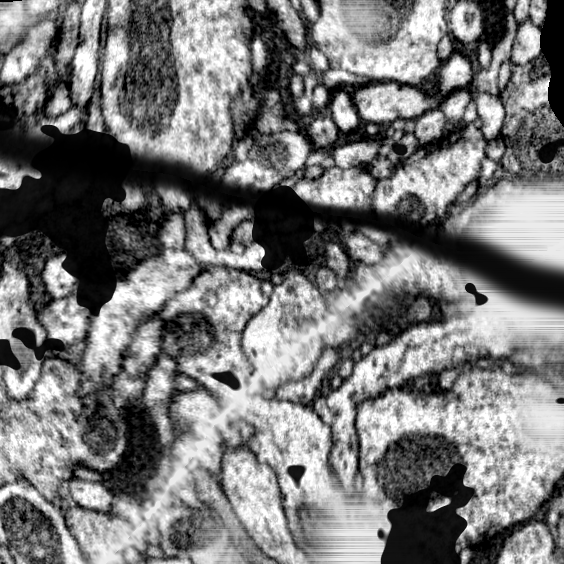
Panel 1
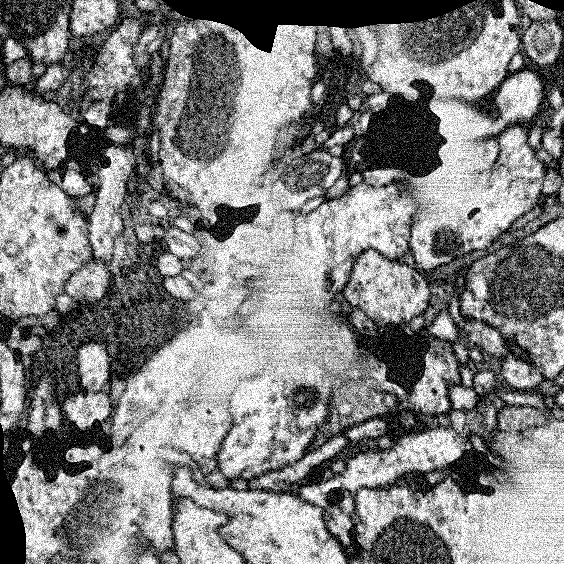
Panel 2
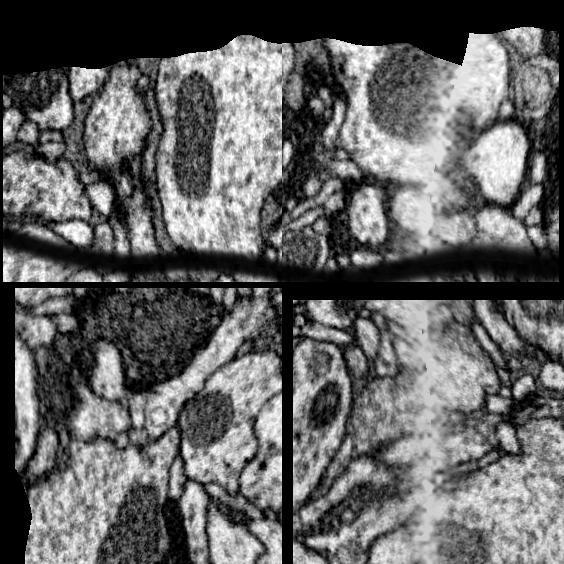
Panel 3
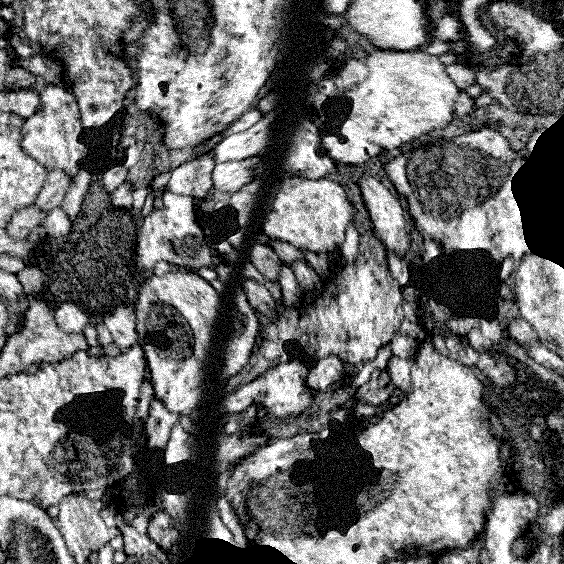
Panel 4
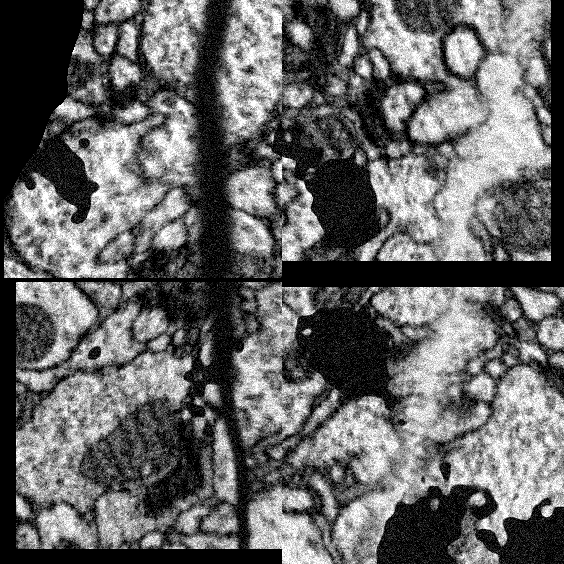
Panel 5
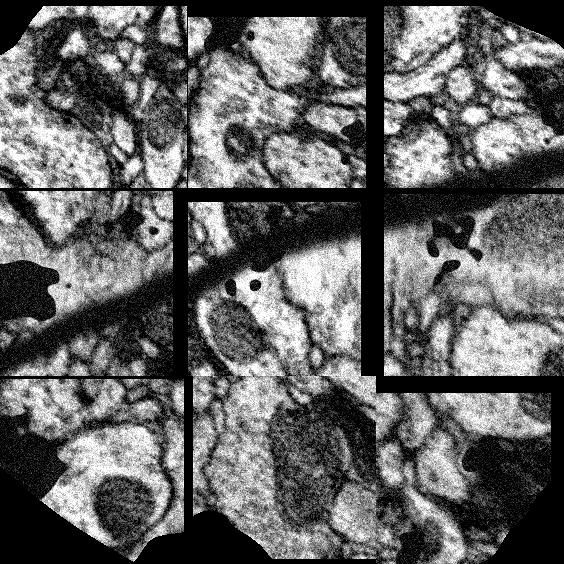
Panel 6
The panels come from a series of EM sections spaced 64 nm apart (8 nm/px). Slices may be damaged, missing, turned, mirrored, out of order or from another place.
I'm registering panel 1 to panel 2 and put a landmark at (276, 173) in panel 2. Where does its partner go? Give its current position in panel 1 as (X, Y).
(242, 152)

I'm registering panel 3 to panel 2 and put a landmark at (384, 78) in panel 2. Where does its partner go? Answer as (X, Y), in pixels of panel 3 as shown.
(353, 143)

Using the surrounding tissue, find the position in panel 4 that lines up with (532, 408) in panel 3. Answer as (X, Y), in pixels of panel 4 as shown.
(428, 341)

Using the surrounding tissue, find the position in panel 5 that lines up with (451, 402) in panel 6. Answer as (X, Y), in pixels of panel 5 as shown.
(262, 530)

